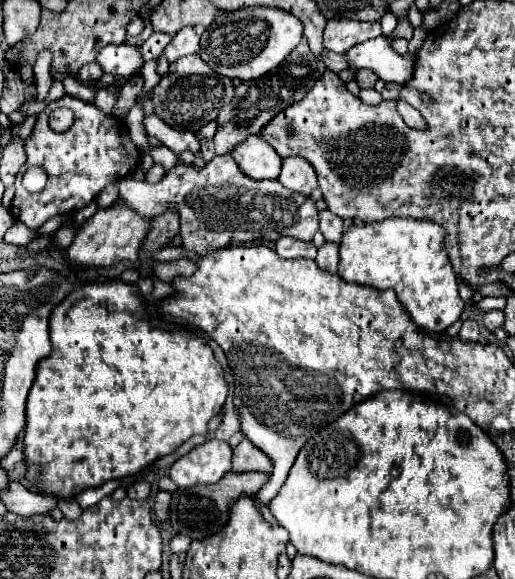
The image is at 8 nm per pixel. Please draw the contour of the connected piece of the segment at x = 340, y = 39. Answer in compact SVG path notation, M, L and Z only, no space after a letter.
M330 19L324 29L324 47L334 53L344 53L354 45L380 35L382 35L382 29L378 21L364 23L364 21L352 21L352 19Z

